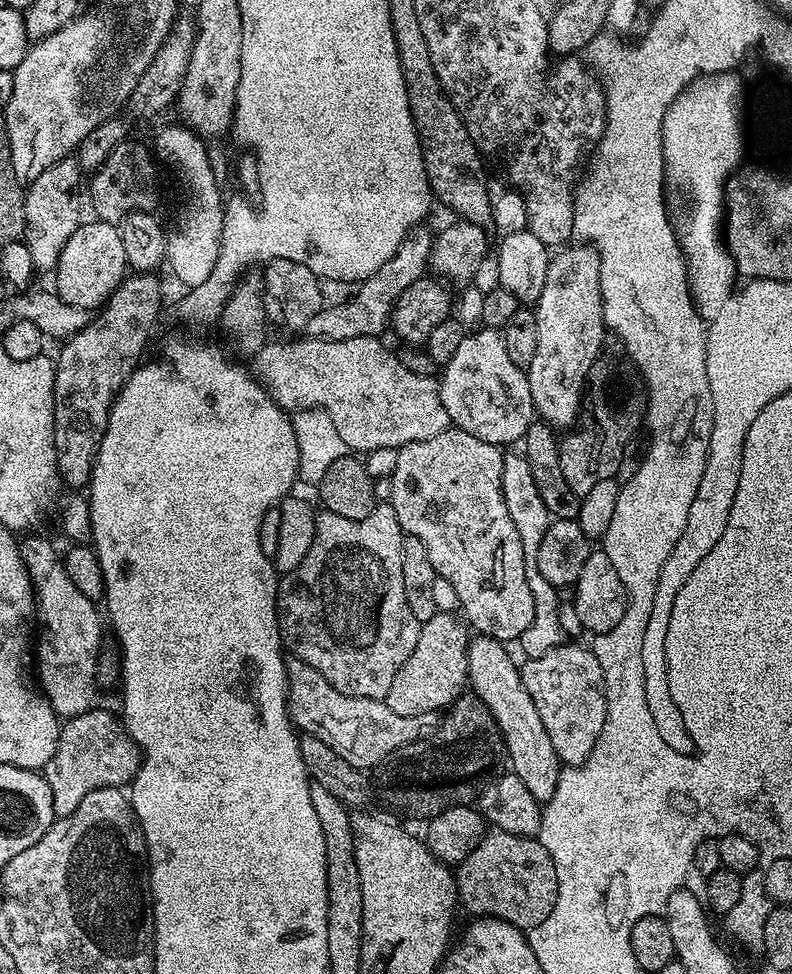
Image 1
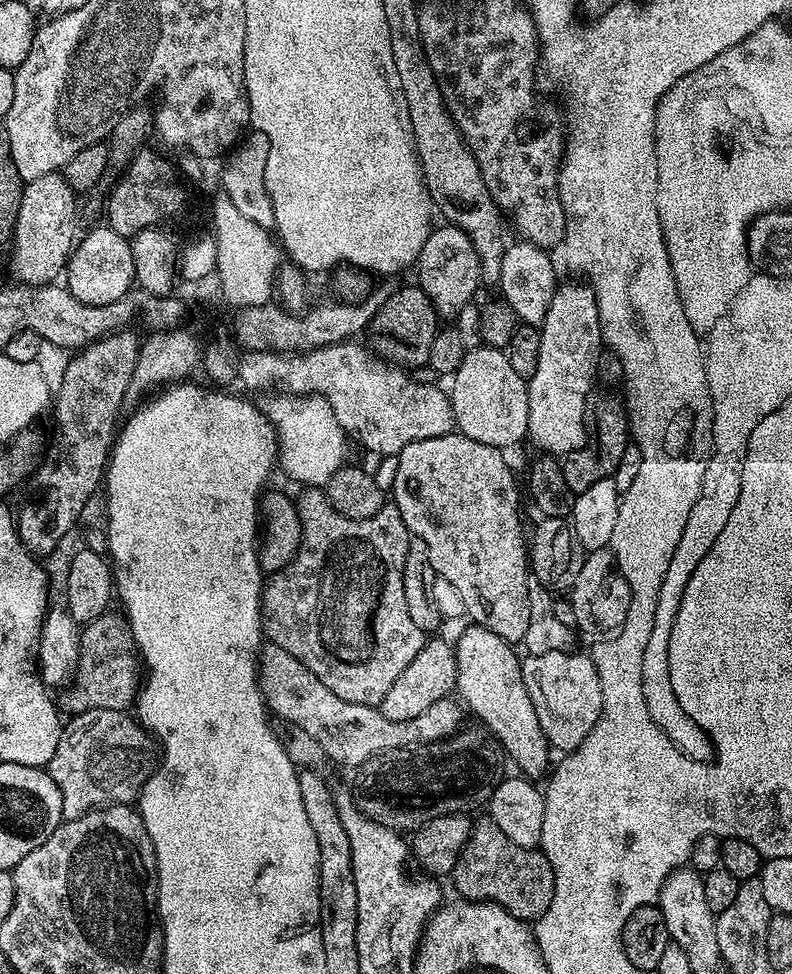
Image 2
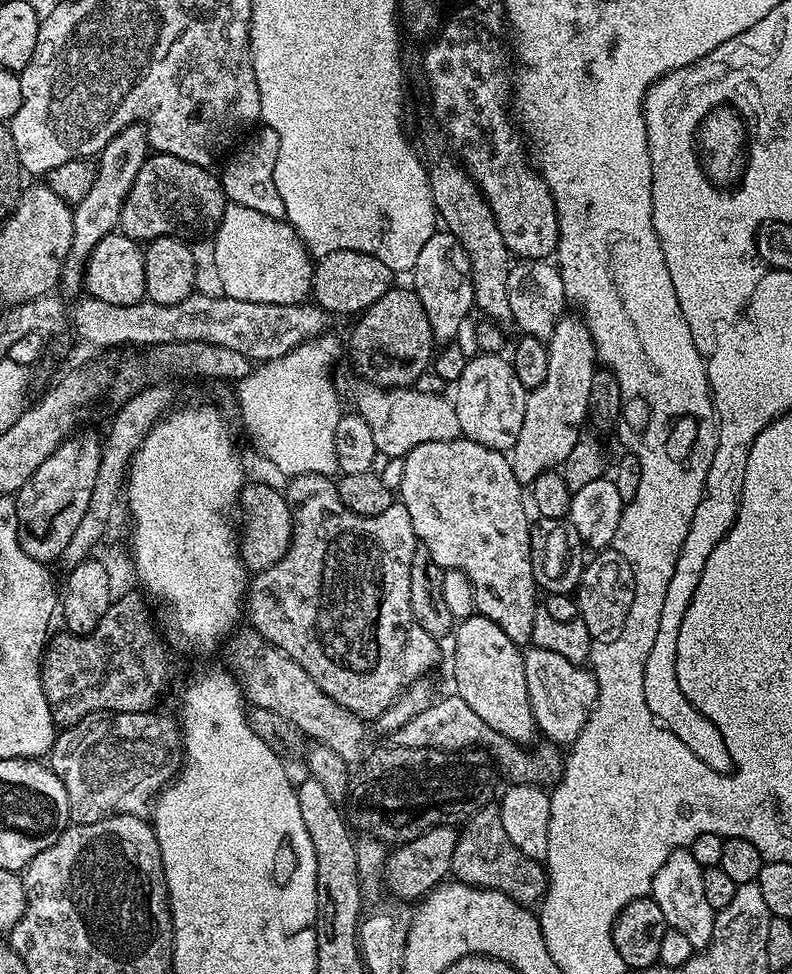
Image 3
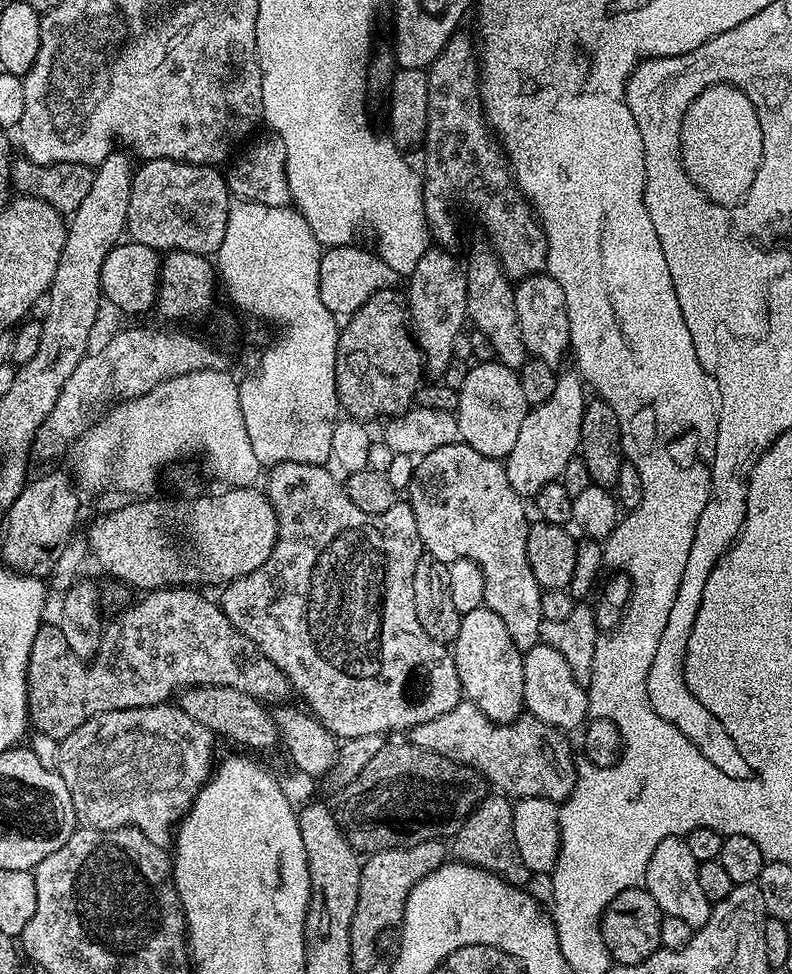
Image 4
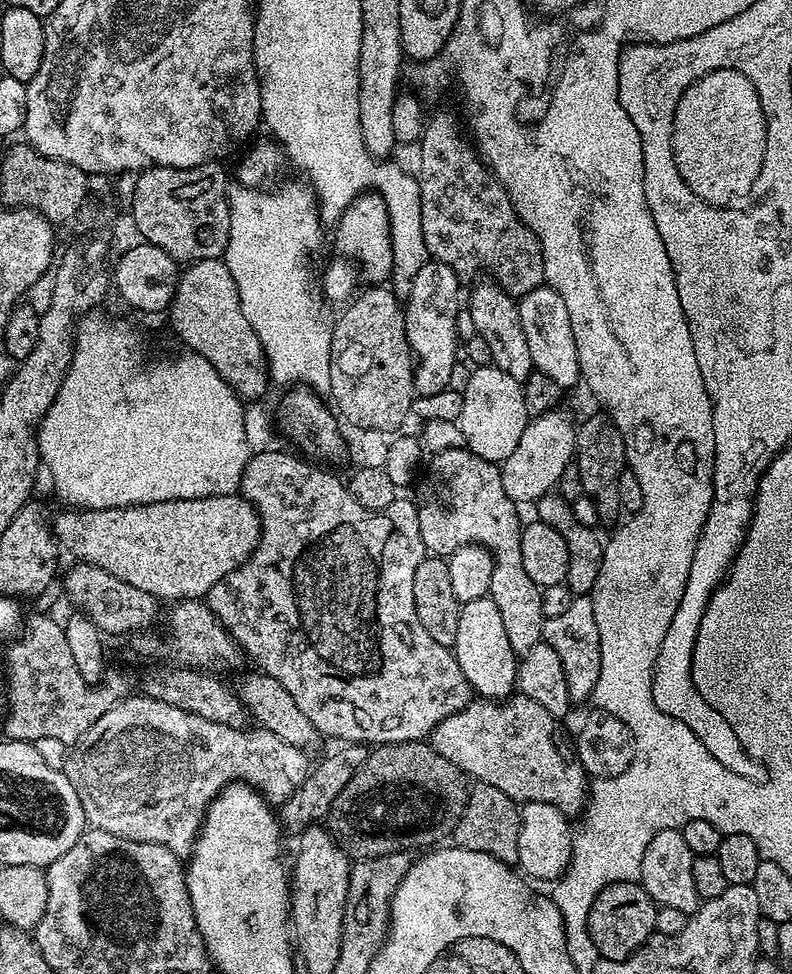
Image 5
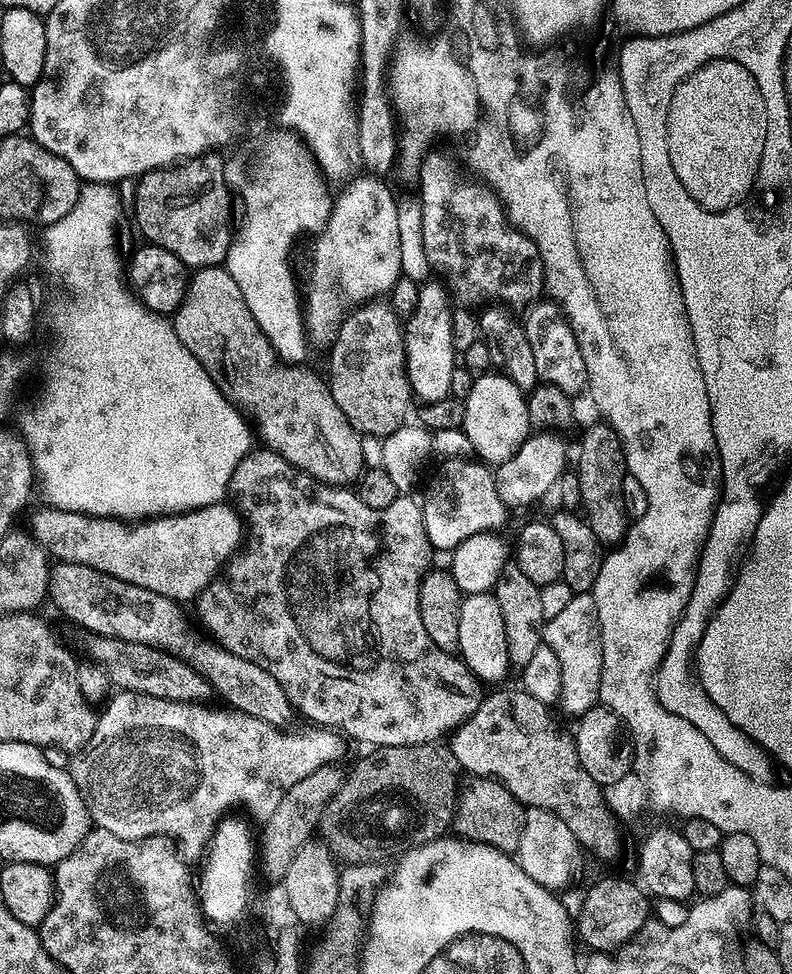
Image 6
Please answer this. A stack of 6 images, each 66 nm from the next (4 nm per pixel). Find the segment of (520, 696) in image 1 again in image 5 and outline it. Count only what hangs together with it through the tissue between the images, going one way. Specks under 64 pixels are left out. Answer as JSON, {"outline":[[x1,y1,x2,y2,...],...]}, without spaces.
{"outline":[[491,595,474,598,460,606,458,618,458,638,454,645,456,661,466,674,473,693,486,700,503,700,513,695,517,687,516,670,518,657,506,638,506,626,502,623,502,614,494,606]]}

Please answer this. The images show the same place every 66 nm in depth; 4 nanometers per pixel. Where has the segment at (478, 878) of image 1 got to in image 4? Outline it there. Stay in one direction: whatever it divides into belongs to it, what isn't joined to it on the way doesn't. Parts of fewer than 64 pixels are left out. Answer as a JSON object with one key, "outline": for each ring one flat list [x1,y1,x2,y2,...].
{"outline":[[503,794,485,795,468,819,456,831,450,844,457,861,462,864,473,864,495,876,502,877,508,884,527,885,530,879,528,867,522,862,522,854,518,854,518,846,514,842,514,826,512,825,513,801]]}

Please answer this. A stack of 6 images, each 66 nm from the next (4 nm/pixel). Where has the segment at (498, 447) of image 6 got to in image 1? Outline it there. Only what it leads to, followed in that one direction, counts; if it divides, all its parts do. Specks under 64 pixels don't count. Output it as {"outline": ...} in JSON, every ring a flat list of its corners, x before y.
{"outline":[[481,327,479,331,469,331,464,335,454,358,450,358,450,362,443,365,439,373,442,406,446,406,449,421,466,434,474,434,474,438,482,438,482,442,490,442,497,446,512,446,515,445,512,444,515,440,516,443,523,441,526,430,534,422,528,373,525,369,514,366,514,362,510,362,503,335,497,329]]}

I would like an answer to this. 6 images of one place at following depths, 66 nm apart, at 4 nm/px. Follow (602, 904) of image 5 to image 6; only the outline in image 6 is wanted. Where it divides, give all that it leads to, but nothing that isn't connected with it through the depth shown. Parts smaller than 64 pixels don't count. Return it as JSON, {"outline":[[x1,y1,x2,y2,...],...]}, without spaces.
{"outline":[[600,880,585,894,580,913,574,916,574,932,579,939,580,936,584,939,586,947,592,948,588,950,613,953,635,936,643,924,648,923,650,900,645,889,636,884,628,880]]}

